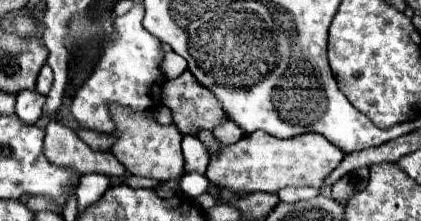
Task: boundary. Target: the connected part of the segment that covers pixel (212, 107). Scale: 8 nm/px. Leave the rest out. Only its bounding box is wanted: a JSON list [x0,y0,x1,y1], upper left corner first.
[162,70,226,134]

